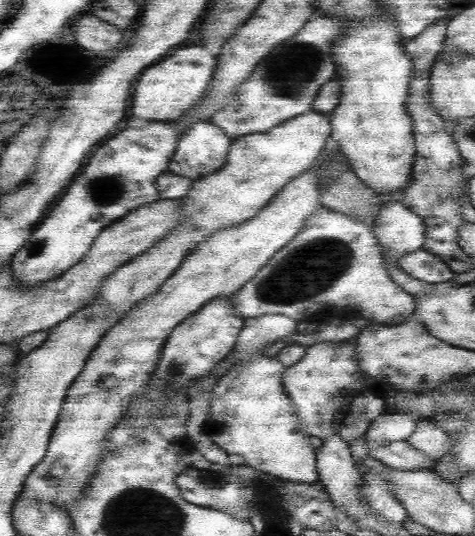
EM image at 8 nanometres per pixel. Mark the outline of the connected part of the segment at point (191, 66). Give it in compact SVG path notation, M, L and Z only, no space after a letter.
M193 45L175 51L165 61L159 61L159 65L145 69L141 77L135 81L129 101L133 103L133 115L151 121L165 121L185 115L205 95L215 69L217 69L217 55L213 55L205 47Z

